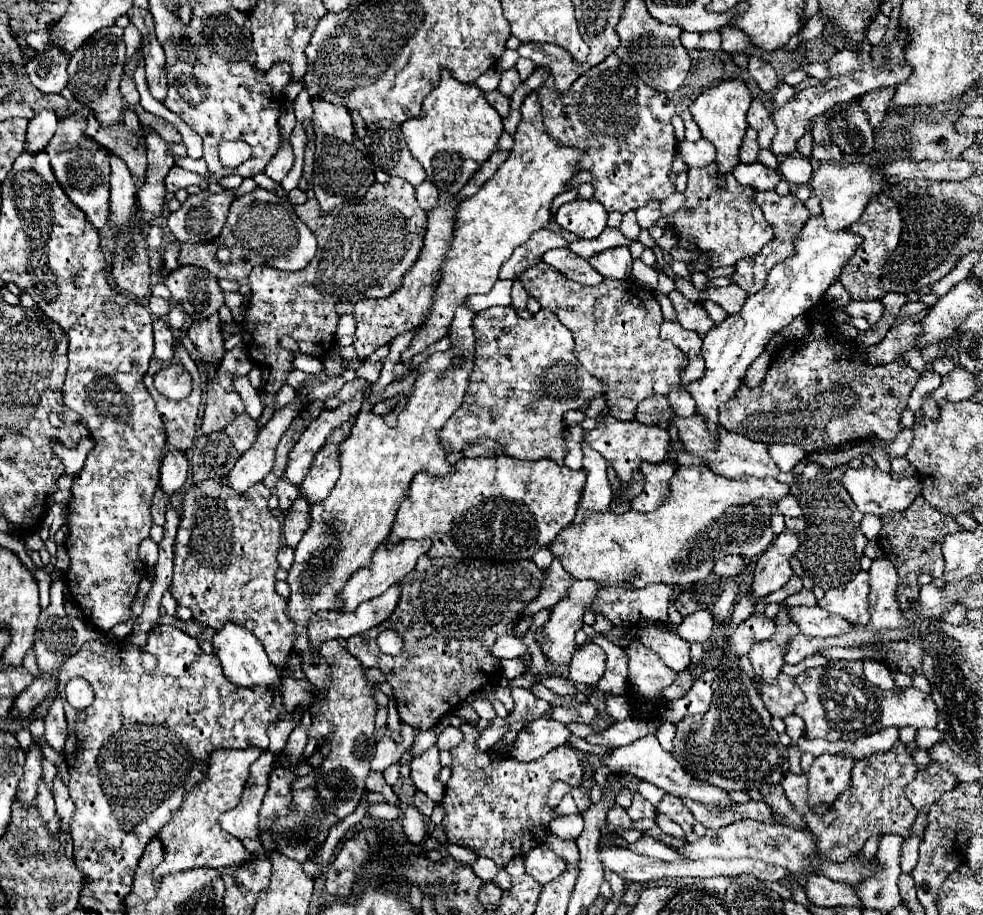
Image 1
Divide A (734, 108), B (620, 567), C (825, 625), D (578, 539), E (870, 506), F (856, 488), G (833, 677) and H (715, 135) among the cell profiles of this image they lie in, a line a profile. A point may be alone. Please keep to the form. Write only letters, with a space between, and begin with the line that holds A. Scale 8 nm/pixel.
A H
B D
C
E F
G

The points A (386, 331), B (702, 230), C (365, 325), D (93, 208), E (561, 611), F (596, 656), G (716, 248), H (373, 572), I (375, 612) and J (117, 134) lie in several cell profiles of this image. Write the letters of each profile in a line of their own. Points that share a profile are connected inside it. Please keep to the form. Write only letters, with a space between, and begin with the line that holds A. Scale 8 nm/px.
A C
B G
D
E
F
H
I
J

